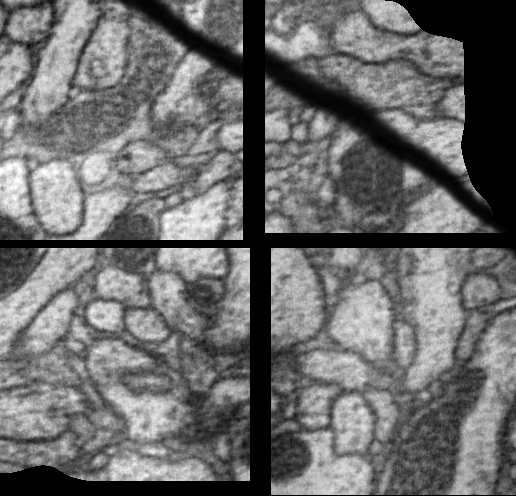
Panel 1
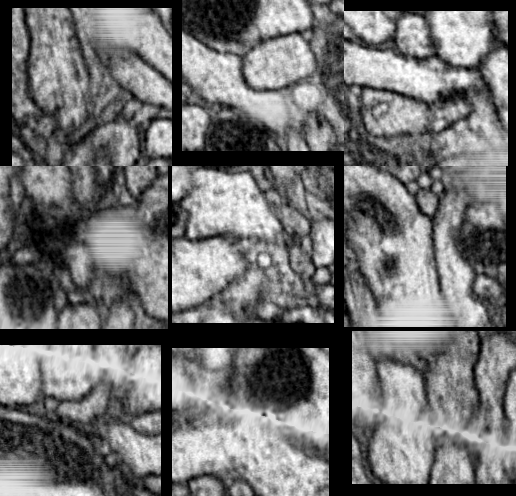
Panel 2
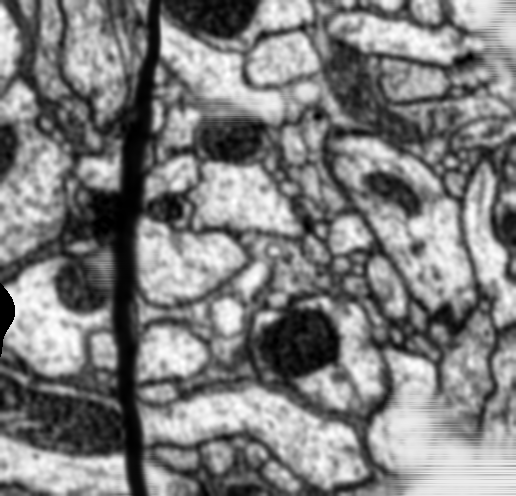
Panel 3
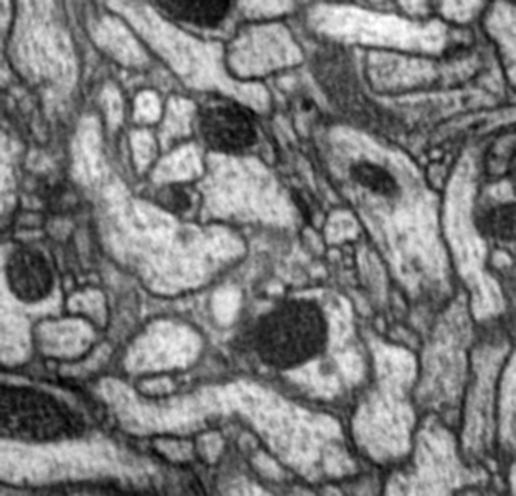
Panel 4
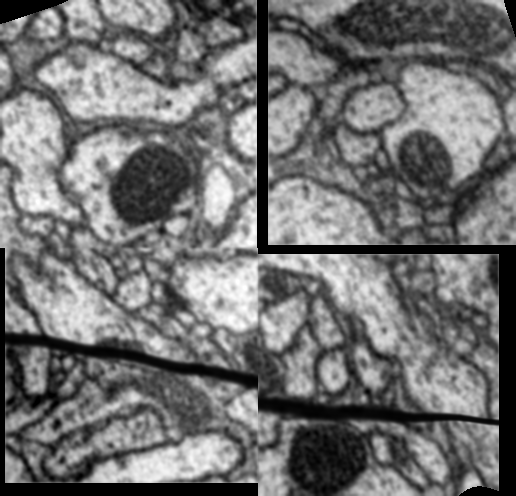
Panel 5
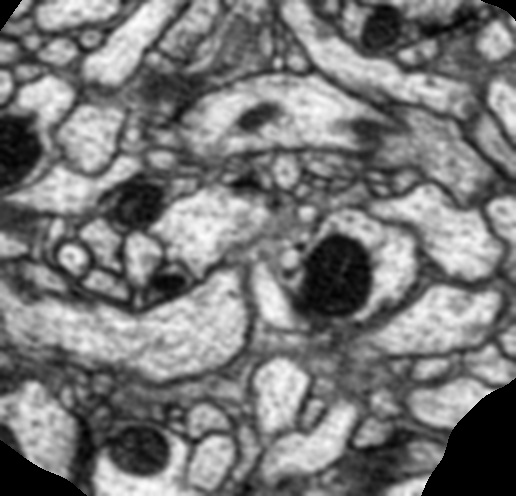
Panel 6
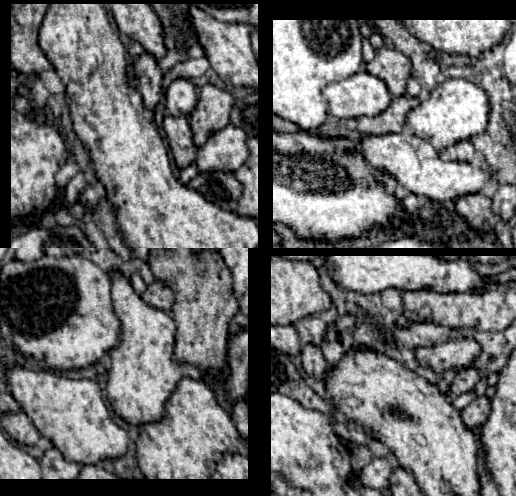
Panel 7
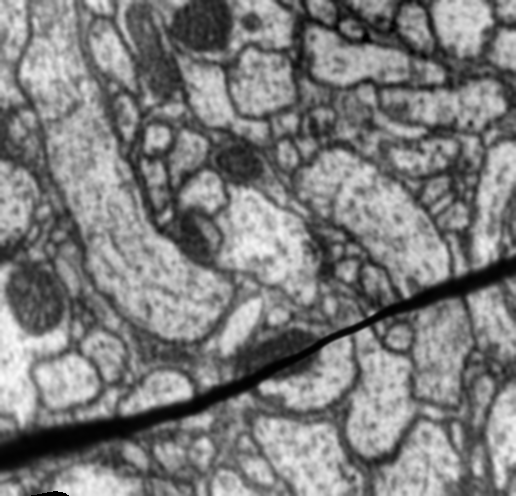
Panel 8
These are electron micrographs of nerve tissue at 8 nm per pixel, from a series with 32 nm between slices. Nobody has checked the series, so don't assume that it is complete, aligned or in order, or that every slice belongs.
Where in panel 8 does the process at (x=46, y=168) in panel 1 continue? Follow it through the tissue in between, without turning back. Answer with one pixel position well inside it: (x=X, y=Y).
(x=261, y=83)

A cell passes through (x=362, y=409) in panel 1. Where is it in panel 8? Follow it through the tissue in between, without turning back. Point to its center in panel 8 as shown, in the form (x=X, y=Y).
(x=75, y=379)

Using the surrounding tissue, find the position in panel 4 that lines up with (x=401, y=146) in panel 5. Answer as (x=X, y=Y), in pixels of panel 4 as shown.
(x=47, y=292)

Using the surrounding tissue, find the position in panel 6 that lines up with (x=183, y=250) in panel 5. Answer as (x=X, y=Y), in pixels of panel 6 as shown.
(x=270, y=230)

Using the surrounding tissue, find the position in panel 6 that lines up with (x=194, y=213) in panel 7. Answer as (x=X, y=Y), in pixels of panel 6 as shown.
(x=173, y=315)

